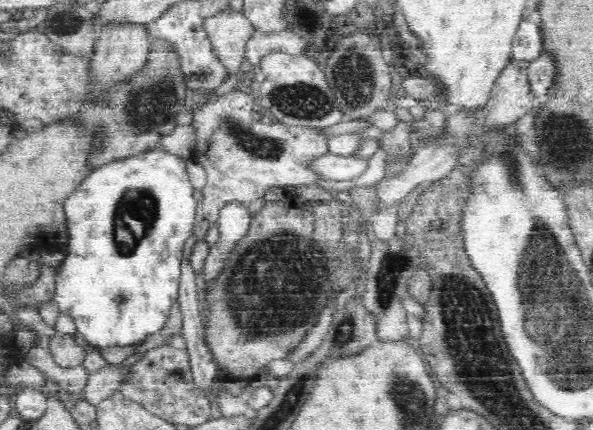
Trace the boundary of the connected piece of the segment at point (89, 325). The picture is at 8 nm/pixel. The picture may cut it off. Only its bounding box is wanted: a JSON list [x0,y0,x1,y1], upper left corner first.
[53,146,197,349]

